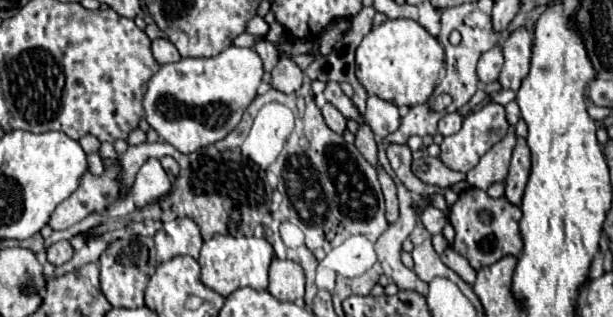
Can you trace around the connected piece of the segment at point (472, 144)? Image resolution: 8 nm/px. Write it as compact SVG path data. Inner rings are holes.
M489 102L487 106L483 106L481 110L471 112L469 116L465 116L463 120L463 128L453 134L453 136L445 136L443 142L439 144L441 152L439 152L439 160L451 168L453 172L469 172L471 168L477 166L479 158L493 146L497 144L507 132L507 118L505 118L505 110L501 104Z

